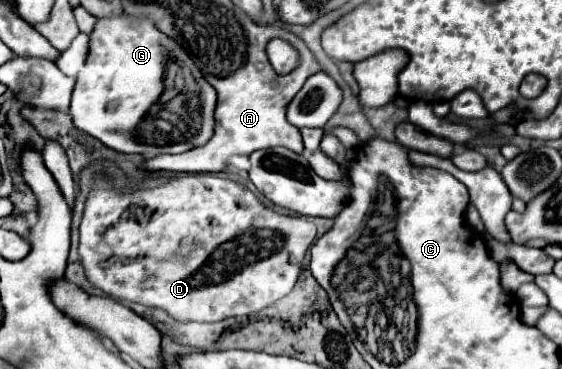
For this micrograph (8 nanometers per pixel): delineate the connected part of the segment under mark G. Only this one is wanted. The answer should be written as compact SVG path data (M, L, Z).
M112 17L98 21L90 35L90 53L72 93L70 115L80 131L102 141L120 153L140 153L146 159L156 155L184 153L204 145L216 127L216 91L202 77L186 51L170 37L164 37L150 21L140 17Z

